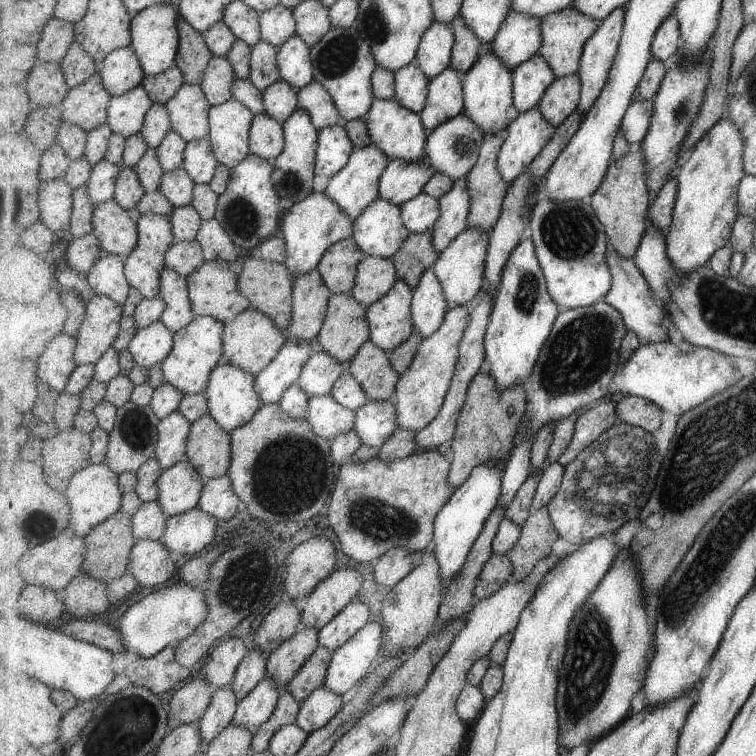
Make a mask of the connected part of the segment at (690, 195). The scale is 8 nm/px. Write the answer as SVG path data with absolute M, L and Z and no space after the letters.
M723 118L716 126L713 126L699 142L694 146L689 155L682 161L675 174L678 181L678 194L675 200L673 222L665 231L668 239L668 254L673 266L687 278L695 270L701 270L711 258L724 247L730 246L730 238L733 226L740 218L740 207L737 206L737 194L741 180L745 178L744 170L745 138L740 128L731 118Z

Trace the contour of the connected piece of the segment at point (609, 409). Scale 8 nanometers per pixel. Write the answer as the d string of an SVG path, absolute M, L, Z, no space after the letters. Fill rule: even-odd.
M614 401L596 404L592 409L579 416L571 445L558 459L558 462L563 467L568 466L573 460L580 457L589 446L592 446L593 442L597 442L601 438L601 434L620 422Z

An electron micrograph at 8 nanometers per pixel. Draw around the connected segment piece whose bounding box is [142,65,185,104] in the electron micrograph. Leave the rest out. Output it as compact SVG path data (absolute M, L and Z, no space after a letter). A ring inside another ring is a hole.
M177 65L155 78L146 76L142 86L154 104L166 104L184 86L185 80Z

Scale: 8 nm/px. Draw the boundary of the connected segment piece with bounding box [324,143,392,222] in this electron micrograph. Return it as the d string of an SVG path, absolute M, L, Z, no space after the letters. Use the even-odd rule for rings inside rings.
M373 143L365 148L356 149L350 157L348 166L345 166L344 170L337 172L337 175L330 179L324 191L355 222L369 206L373 205L373 202L379 199L379 182L385 170L388 170L391 162L392 160L389 160L389 156L379 146L375 146Z

